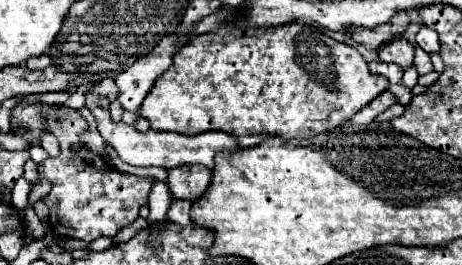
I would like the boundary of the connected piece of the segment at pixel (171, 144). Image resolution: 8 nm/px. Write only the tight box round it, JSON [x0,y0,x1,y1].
[86,78,238,168]

